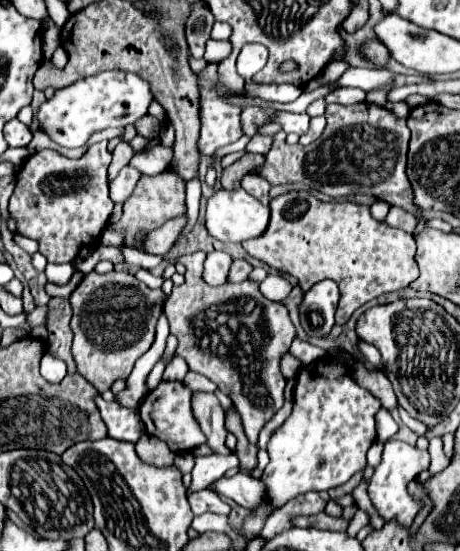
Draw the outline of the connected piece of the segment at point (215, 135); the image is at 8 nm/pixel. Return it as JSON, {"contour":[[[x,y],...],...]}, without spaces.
{"contour":[[[209,65],[199,79],[201,89],[201,137],[199,153],[211,155],[219,147],[225,147],[241,137],[239,107],[227,105],[219,99],[221,93],[231,93],[221,87],[217,79],[217,65]]]}

